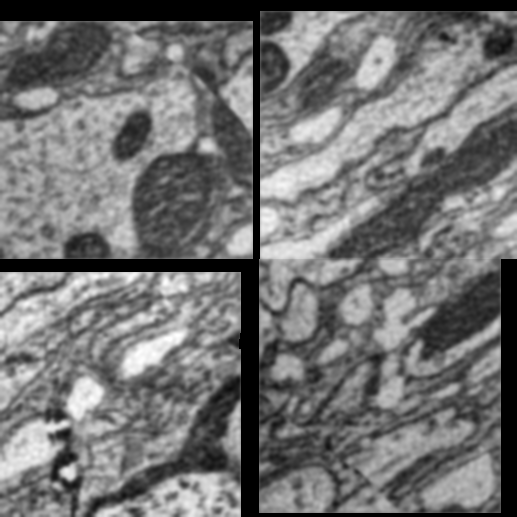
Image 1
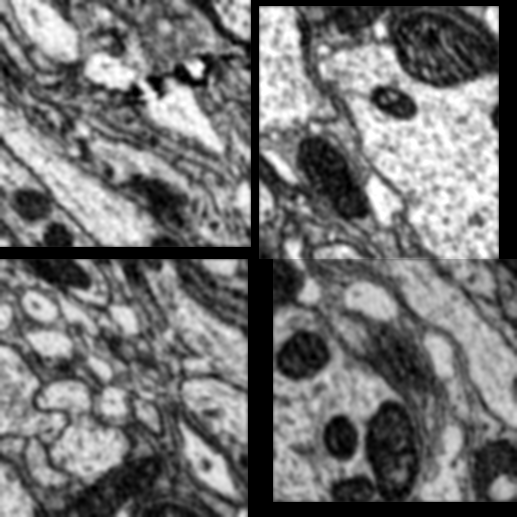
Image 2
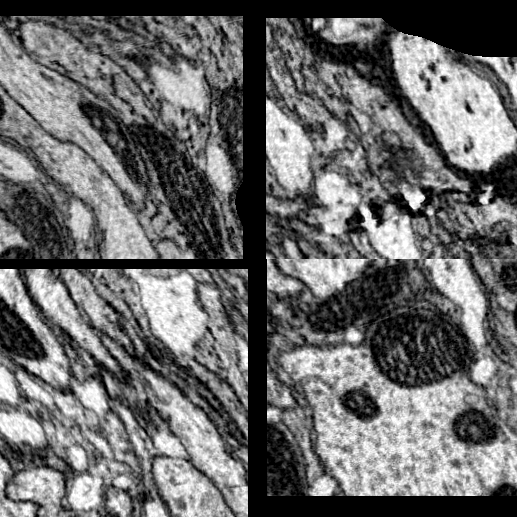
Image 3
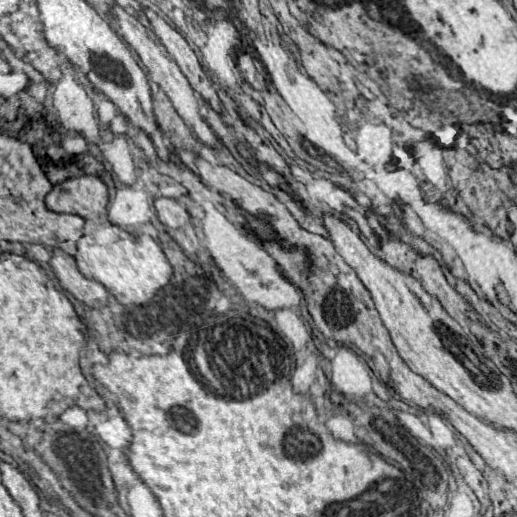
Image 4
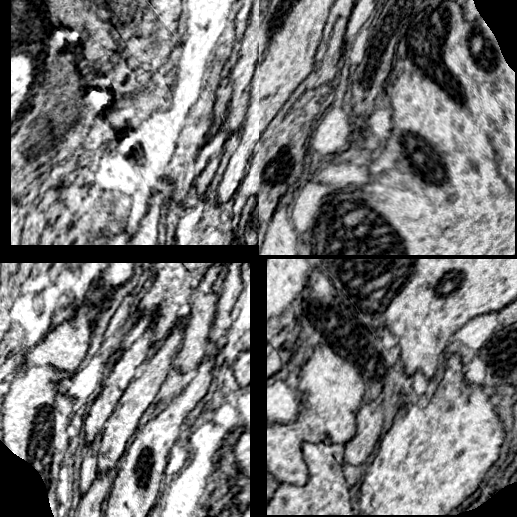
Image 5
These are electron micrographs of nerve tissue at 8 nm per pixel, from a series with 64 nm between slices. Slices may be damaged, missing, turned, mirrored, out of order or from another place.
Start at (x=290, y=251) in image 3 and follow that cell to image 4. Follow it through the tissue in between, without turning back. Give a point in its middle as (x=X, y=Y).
(x=360, y=220)

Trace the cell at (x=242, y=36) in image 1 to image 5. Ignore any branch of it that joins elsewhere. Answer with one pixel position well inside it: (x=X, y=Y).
(x=369, y=418)

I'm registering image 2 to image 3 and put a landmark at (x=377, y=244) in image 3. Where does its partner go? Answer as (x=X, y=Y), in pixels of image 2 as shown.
(x=161, y=113)

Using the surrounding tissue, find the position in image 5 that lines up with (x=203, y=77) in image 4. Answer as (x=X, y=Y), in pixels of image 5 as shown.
(x=107, y=388)

